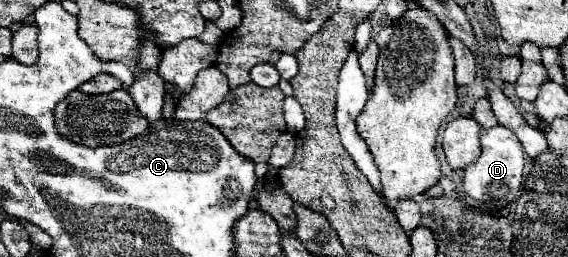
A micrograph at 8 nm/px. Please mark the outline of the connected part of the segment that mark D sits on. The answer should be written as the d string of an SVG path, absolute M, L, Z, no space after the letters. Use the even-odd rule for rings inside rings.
M504 126L482 128L480 132L482 154L480 158L464 168L464 190L474 200L492 208L504 208L518 198L522 192L522 170L524 170L524 148L520 140Z

